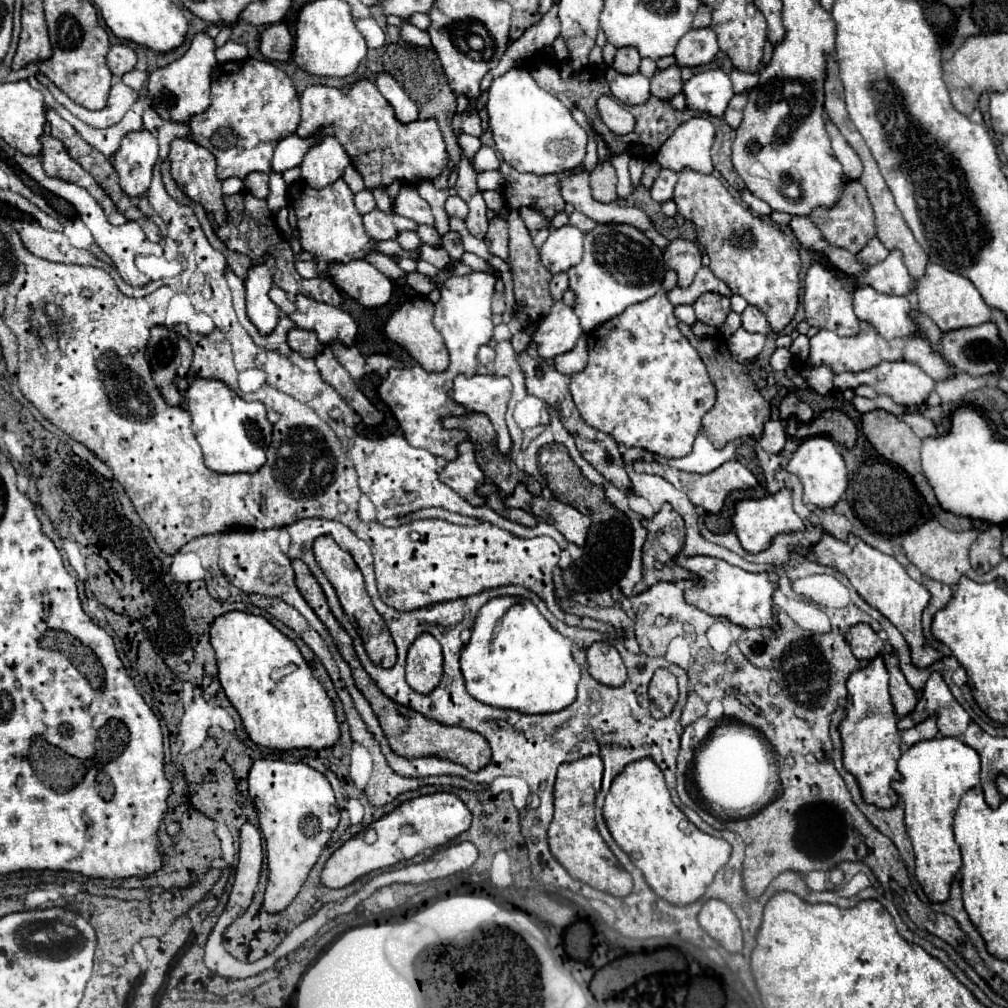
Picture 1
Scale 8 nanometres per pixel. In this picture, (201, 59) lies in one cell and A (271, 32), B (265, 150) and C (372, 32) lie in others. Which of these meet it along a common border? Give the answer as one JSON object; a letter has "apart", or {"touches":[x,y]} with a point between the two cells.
{"A":"apart","B":{"touches":[209,95]},"C":"apart"}

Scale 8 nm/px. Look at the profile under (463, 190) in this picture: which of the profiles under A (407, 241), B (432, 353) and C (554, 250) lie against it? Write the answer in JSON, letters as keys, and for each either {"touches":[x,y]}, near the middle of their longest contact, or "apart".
{"A":"apart","B":"apart","C":"apart"}

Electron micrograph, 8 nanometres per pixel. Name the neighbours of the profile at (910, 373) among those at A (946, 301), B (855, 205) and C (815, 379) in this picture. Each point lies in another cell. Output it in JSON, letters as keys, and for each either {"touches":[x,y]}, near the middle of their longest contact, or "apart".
{"A":"apart","B":"apart","C":{"touches":[832,383]}}

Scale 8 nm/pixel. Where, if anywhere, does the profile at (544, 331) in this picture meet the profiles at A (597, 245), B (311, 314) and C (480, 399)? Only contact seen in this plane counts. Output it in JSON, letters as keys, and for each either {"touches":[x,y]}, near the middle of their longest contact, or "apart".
{"A":{"touches":[578,320]},"B":"apart","C":"apart"}

